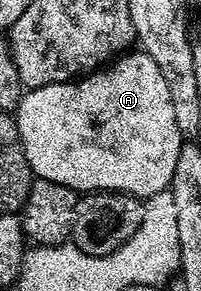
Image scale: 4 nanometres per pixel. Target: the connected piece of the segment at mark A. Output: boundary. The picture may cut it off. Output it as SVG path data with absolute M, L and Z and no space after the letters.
M141 51L127 52L125 55L109 62L105 67L95 69L94 72L87 73L86 76L73 81L57 81L44 87L26 89L16 110L16 120L22 146L24 147L24 155L28 159L30 171L35 178L60 183L79 194L130 193L133 197L145 199L169 189L170 180L176 171L176 159L180 159L180 151L184 144L184 135L180 131L180 127L176 127L176 111L172 111L172 95L168 95L168 83L164 83L164 75L160 75L160 67L156 67L156 62Z

